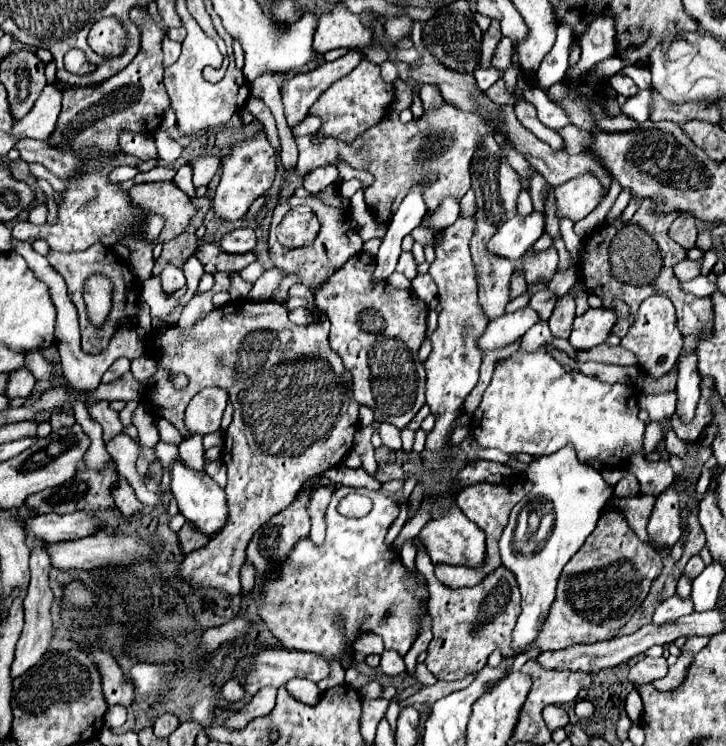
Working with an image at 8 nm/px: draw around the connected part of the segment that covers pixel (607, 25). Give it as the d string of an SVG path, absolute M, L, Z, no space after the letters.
M599 16L597 20L593 20L585 34L577 38L583 54L571 74L577 76L577 72L587 72L591 66L612 57L615 53L616 32L617 26L611 16Z

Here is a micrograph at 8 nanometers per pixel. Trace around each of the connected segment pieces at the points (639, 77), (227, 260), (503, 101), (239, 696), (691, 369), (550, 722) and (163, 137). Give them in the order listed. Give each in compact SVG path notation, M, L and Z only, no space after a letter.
M630 65L620 72L631 77L641 90L651 88L651 72L648 66Z
M203 244L203 246L197 248L197 258L203 264L207 274L215 274L215 272L231 274L231 272L243 270L257 256L253 252L247 252L247 254L241 254L241 256L233 256L233 254L221 252L215 244Z
M499 79L487 90L487 98L491 98L498 105L509 105L514 107L518 90L515 87L513 91L508 91L503 79Z
M229 680L229 682L225 682L225 686L221 688L221 696L223 696L227 702L235 704L235 702L241 702L241 700L245 698L245 690L243 690L243 686L241 686L237 680Z
M689 352L679 358L677 368L677 414L681 420L691 420L693 412L697 408L697 400L701 396L699 384L701 374L697 370L697 352Z
M547 706L543 710L543 720L549 730L555 730L555 728L563 728L569 722L569 716L561 706Z
M160 130L154 138L158 157L167 164L174 163L181 155L183 147L177 141L170 138L164 130Z

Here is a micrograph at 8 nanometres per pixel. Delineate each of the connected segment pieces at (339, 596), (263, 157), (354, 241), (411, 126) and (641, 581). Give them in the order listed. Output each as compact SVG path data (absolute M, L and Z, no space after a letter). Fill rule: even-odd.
M337 488L325 510L325 542L317 546L303 538L287 556L289 564L299 566L301 576L281 576L281 572L265 576L257 614L285 648L315 652L331 660L361 634L373 632L383 638L385 650L395 650L401 656L409 652L421 632L419 620L427 614L429 590L417 582L415 572L405 568L399 552L385 544L387 530L399 516L399 506L395 498L383 492ZM351 492L367 494L373 500L373 510L365 518L345 518L335 510L343 494ZM385 612L389 612L387 618Z
M257 134L253 140L249 142L239 142L231 148L231 156L227 156L221 164L223 174L221 174L221 182L215 190L215 198L213 198L213 210L217 212L217 216L221 220L227 222L235 222L241 216L245 216L245 212L249 210L249 206L271 188L273 180L275 180L275 172L277 172L277 162L275 162L275 150L271 148L271 144L267 142L265 134Z
M289 198L289 202L278 202L273 212L273 222L271 222L271 236L269 236L269 254L271 254L271 262L275 264L275 268L279 268L285 276L287 274L297 274L299 276L299 282L303 286L307 286L311 292L315 288L319 288L321 284L325 284L329 280L329 276L333 272L337 272L351 256L359 254L361 248L363 248L363 240L359 238L359 234L355 230L349 228L349 222L351 222L351 214L347 208L329 208L325 206L319 198ZM299 205L307 205L311 208L313 214L317 216L321 228L319 228L319 234L317 238L313 240L313 244L309 246L301 246L301 248L281 248L281 252L277 254L277 238L275 238L275 228L279 226L281 218L286 214L289 209L298 207Z
M443 106L433 112L425 112L421 120L413 120L407 124L403 124L397 118L397 114L389 114L377 126L369 128L365 136L359 136L353 144L341 144L341 140L337 138L323 138L321 142L313 142L313 136L295 138L299 148L297 170L301 176L305 176L307 170L313 170L317 166L335 166L337 156L343 156L343 160L351 168L369 170L375 176L375 182L365 190L365 204L373 212L377 222L389 224L405 194L429 174L435 174L437 180L429 184L423 192L427 212L435 212L443 198L461 200L471 188L469 166L477 142L491 133L491 127L481 116L465 114L453 106Z
M605 508L593 536L585 540L581 550L563 568L551 614L533 646L541 650L563 650L575 644L595 644L615 638L629 616L641 606L651 582L661 570L663 556L629 530L623 514Z

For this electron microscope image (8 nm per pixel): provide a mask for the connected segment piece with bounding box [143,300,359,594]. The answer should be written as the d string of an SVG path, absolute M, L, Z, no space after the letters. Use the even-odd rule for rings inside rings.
M237 300L237 302L229 302L227 306L223 308L215 308L213 312L209 312L207 316L201 316L195 326L191 330L181 330L177 324L175 326L169 326L163 334L155 336L153 334L153 342L151 336L145 340L147 344L147 354L157 362L157 372L147 380L145 384L145 390L143 390L143 398L145 402L149 404L151 412L159 418L165 418L169 420L185 438L191 438L191 432L189 428L185 426L185 408L187 404L191 402L191 398L205 386L217 386L221 390L225 390L229 396L231 396L231 402L233 402L233 408L235 408L235 414L233 414L233 422L231 426L227 428L225 432L225 442L223 442L223 450L221 450L221 460L223 464L227 466L227 486L225 486L225 494L227 494L227 504L229 504L229 524L225 524L225 528L213 538L209 540L207 546L191 552L185 556L185 560L181 562L179 566L179 580L189 584L191 588L201 588L201 590L209 590L209 588L219 588L219 590L225 590L229 594L241 594L241 584L239 584L239 568L245 560L245 550L247 550L247 544L251 542L255 530L259 526L263 526L271 516L279 514L283 508L287 508L293 500L295 500L295 494L297 490L301 488L301 484L307 480L307 478L313 478L313 476L319 476L323 474L327 468L333 468L337 464L343 462L343 458L351 452L353 448L353 436L359 428L359 422L357 422L357 414L359 414L359 402L353 400L353 390L351 390L351 376L349 376L349 370L341 364L341 358L337 356L337 352L331 350L329 346L329 322L323 322L323 324L309 324L309 326L297 326L293 322L289 322L287 318L287 310L283 304L277 304L273 300L267 300L267 302L253 302L253 300ZM170 371L175 374L175 372L183 372L189 376L189 384L185 390L175 390L173 384L169 382Z

